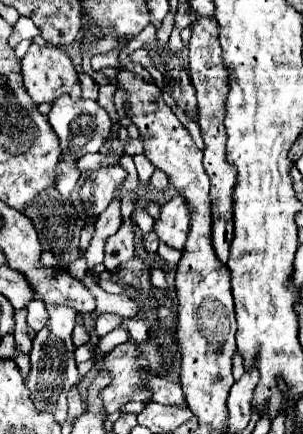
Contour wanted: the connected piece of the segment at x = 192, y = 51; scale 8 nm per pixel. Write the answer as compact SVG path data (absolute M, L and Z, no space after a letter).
M211 19L211 23L197 23L193 27L193 37L189 41L189 75L197 89L197 105L199 105L199 127L205 141L203 151L203 165L211 179L211 243L215 249L217 259L221 265L227 265L231 239L233 239L233 203L229 203L229 191L233 191L233 167L229 167L225 159L225 95L227 95L227 79L225 79L225 67L221 67L221 47L217 43L217 21Z

